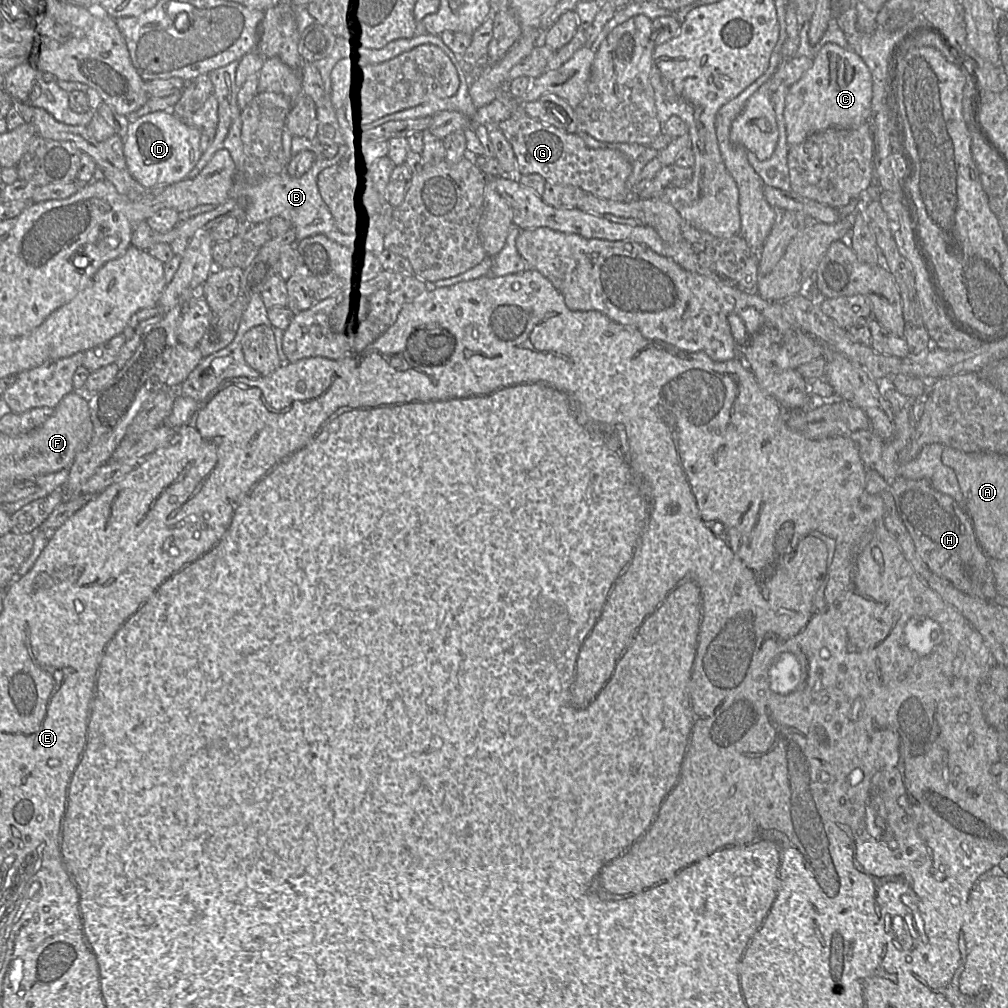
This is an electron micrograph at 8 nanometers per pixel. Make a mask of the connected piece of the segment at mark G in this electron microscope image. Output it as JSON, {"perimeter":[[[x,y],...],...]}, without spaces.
{"perimeter":[[[523,111],[513,113],[509,119],[500,122],[497,127],[513,148],[518,163],[518,175],[539,174],[546,182],[578,187],[596,197],[611,201],[627,201],[631,197],[631,191],[626,188],[626,181],[632,167],[620,151],[610,148],[589,148],[576,133],[570,134],[554,126],[546,125],[529,117]]]}

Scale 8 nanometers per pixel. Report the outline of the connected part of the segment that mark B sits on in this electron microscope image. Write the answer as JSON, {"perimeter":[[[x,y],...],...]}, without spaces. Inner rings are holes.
{"perimeter":[[[347,143],[345,145],[339,146],[338,152],[333,158],[321,159],[321,160],[315,159],[312,166],[300,177],[292,177],[287,173],[286,169],[283,169],[280,173],[267,177],[262,181],[260,181],[255,186],[247,188],[246,191],[243,193],[243,198],[236,199],[236,200],[241,200],[243,206],[245,207],[246,220],[251,225],[255,225],[263,221],[266,221],[270,218],[280,216],[291,222],[291,227],[295,230],[295,234],[296,234],[295,242],[298,242],[310,236],[321,234],[326,236],[331,241],[336,242],[342,247],[355,246],[359,250],[361,255],[376,254],[381,256],[386,250],[386,241],[385,238],[382,236],[382,227],[384,226],[384,222],[387,221],[387,217],[391,216],[392,206],[386,203],[383,209],[379,213],[377,213],[374,217],[372,217],[361,229],[353,233],[344,234],[336,228],[333,217],[327,205],[322,200],[318,190],[318,186],[317,186],[318,174],[325,168],[330,167],[332,165],[336,165],[340,160],[340,158],[350,149],[350,146],[352,144],[353,143]],[[368,237],[373,237],[374,241],[372,245],[369,245],[367,243]]]}

